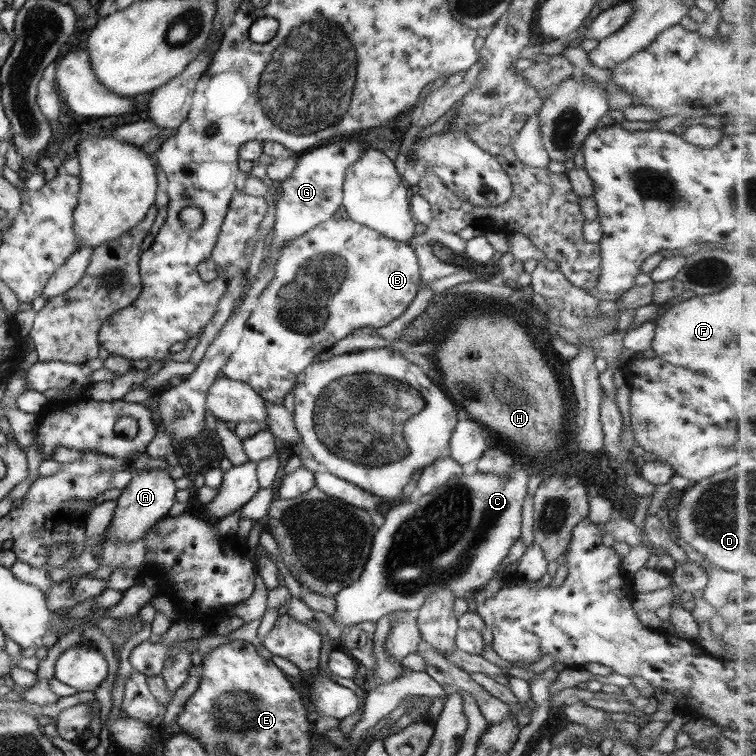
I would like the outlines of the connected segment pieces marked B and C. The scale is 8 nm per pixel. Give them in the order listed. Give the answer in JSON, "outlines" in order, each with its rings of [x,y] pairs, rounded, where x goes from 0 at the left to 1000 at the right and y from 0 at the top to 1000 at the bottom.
{"outlines":[[[[435,288],[374,324],[361,360],[361,369],[324,425],[313,460],[291,491],[291,497],[327,508],[348,529],[361,534],[373,534],[374,525],[389,512],[392,499],[414,480],[418,468],[437,462],[444,450],[456,447],[470,434],[504,434],[533,415],[553,388],[556,372],[552,344],[541,323],[509,315],[463,290]]],[[[679,612],[665,627],[634,623],[620,628],[607,626],[552,663],[537,663],[512,675],[507,692],[493,705],[489,731],[476,763],[440,788],[444,796],[443,812],[438,815],[442,825],[454,831],[480,821],[496,824],[521,807],[552,808],[566,788],[587,778],[595,780],[601,791],[636,780],[671,735],[673,722],[688,710],[697,634],[697,626],[684,612]]]]}

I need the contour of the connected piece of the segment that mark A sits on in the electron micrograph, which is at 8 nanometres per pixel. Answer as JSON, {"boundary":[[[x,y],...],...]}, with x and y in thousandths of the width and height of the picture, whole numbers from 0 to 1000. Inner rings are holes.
{"boundary":[[[213,620],[187,622],[181,630],[177,630],[153,659],[152,676],[144,693],[148,713],[160,720],[177,716],[187,712],[205,690],[222,681],[226,668],[231,664],[233,648],[229,640],[231,640],[229,634]]]}

